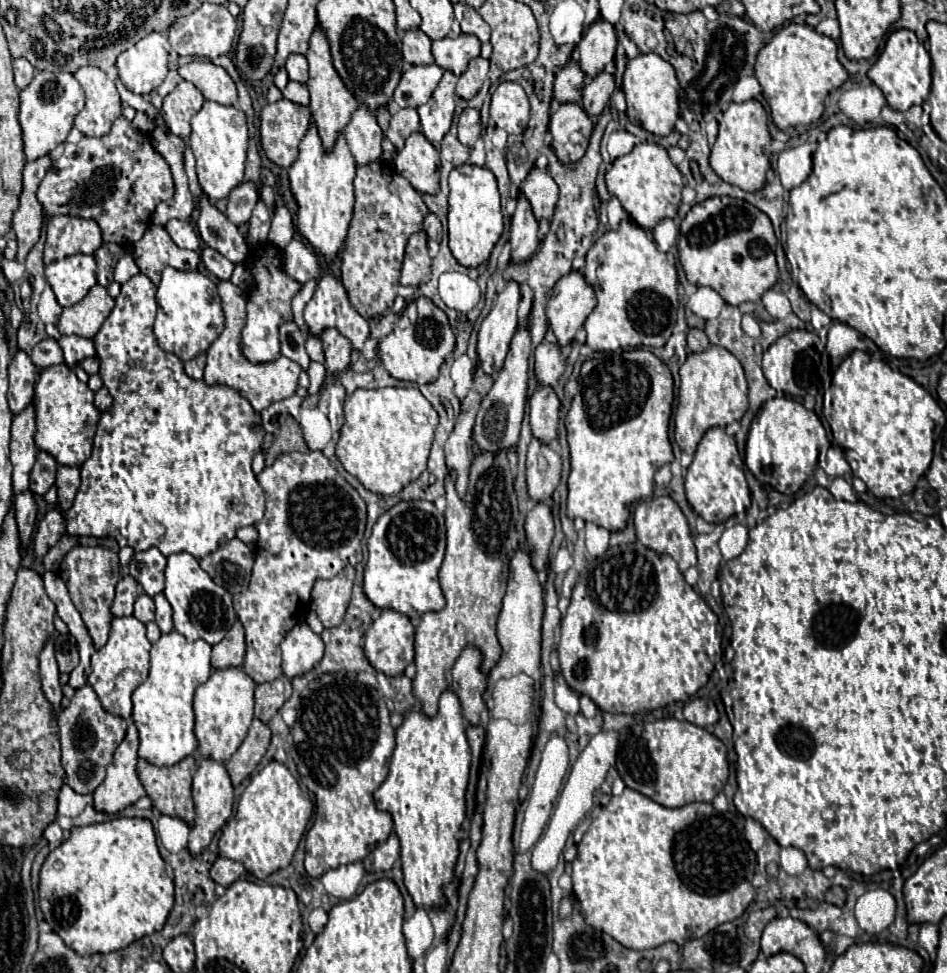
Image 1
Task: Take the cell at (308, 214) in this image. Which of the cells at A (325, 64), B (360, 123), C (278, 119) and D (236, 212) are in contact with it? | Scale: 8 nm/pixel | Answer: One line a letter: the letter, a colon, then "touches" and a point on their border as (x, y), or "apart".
A: touches (321, 137)
B: touches (349, 148)
C: touches (299, 145)
D: apart

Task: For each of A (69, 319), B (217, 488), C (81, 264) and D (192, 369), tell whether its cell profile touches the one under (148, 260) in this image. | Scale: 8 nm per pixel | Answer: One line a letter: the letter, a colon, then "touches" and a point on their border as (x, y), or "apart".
A: apart
B: touches (149, 278)
C: apart
D: apart

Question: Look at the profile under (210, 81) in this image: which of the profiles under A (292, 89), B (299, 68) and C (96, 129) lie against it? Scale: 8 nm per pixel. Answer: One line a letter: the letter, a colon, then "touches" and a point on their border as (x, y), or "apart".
A: apart
B: apart
C: apart

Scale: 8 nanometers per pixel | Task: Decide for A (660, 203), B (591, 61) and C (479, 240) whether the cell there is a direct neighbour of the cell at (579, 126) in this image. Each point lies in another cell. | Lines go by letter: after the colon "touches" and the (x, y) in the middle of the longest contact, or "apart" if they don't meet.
A: apart
B: apart
C: apart

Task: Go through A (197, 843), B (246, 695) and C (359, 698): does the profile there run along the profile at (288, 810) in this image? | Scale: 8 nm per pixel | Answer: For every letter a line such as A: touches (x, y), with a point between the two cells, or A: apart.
A: touches (227, 819)
B: apart
C: touches (313, 804)

